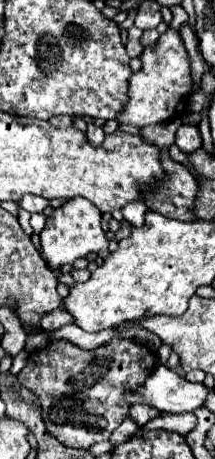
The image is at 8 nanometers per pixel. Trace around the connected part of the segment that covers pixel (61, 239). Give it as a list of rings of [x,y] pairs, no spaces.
[[[73,197],[65,201],[59,209],[55,209],[53,215],[47,217],[45,227],[41,231],[41,249],[53,269],[63,263],[73,263],[79,257],[87,257],[87,253],[91,251],[105,251],[107,245],[109,241],[105,237],[105,231],[101,229],[101,211],[83,197]]]

